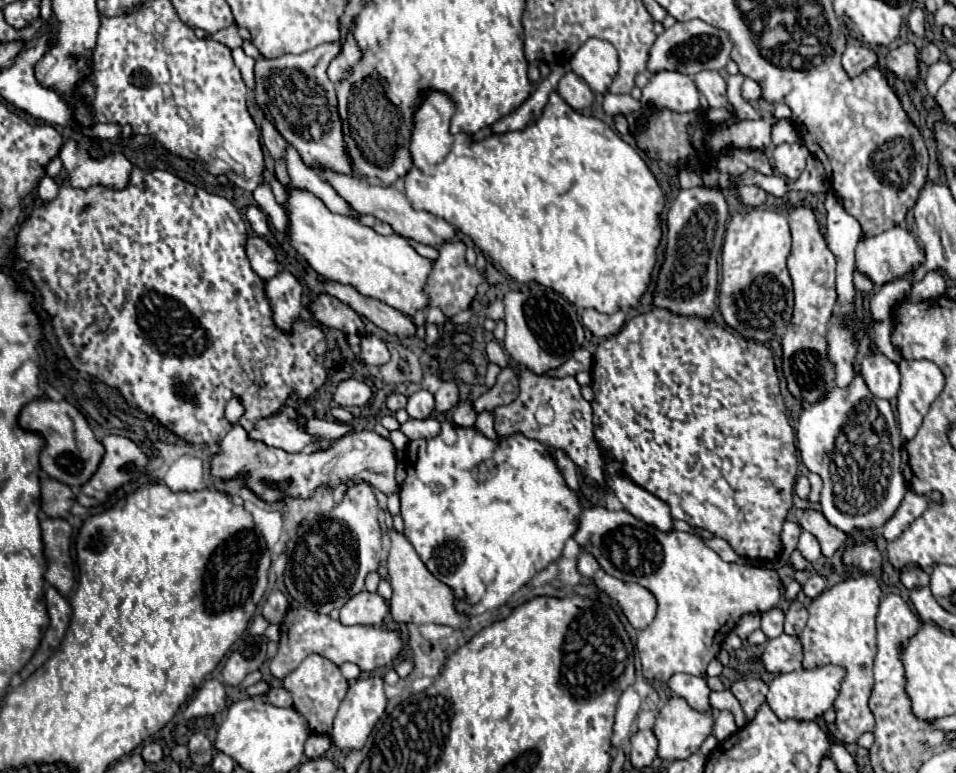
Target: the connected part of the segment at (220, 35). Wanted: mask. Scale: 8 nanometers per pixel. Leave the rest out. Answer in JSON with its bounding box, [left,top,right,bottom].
[213,25,243,49]

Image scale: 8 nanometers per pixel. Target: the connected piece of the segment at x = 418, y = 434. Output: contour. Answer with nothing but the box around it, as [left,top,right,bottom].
[401,417,441,441]

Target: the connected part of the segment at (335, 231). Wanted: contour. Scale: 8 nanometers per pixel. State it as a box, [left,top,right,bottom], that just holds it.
[283,187,431,317]

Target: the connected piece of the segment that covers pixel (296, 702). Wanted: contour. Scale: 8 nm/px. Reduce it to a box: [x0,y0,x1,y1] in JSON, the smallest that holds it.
[281,655,349,735]

